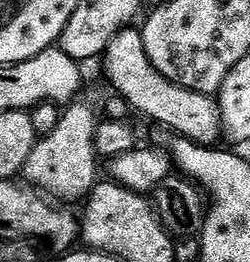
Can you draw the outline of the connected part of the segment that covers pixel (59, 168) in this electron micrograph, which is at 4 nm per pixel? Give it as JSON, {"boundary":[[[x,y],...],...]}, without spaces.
{"boundary":[[[68,105],[60,113],[57,128],[53,128],[49,136],[36,141],[33,152],[29,152],[29,160],[21,171],[22,177],[27,177],[24,179],[30,185],[59,200],[67,200],[63,198],[86,199],[100,177],[98,166],[100,163],[95,153],[95,127],[97,125],[95,110],[91,106],[79,105]]]}

